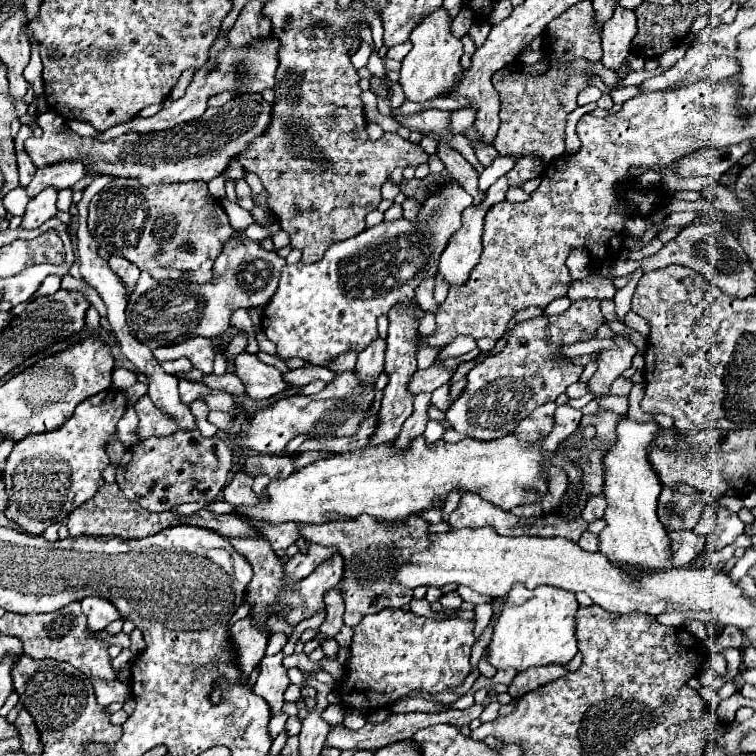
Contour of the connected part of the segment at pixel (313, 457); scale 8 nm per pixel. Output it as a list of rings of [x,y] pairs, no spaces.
[[[307,451],[303,454],[299,455],[294,462],[295,469],[294,471],[299,471],[305,466],[324,458],[330,458],[335,456],[336,454],[325,452],[317,452],[317,451]]]

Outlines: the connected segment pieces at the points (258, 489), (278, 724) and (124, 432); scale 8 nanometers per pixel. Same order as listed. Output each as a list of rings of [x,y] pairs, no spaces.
[[[259,475],[253,482],[253,492],[257,494],[257,498],[267,500],[266,487],[270,483],[270,479],[265,475]]]
[[[279,712],[277,716],[273,716],[273,718],[271,718],[269,732],[271,732],[271,736],[273,736],[273,738],[277,738],[277,734],[279,734],[279,732],[285,728],[285,722],[287,722],[287,718],[289,718],[289,716],[287,716],[285,712]]]
[[[127,408],[125,414],[123,414],[123,418],[121,418],[119,424],[117,424],[117,436],[123,440],[125,446],[133,446],[133,444],[137,442],[137,438],[135,438],[137,422],[139,422],[137,412],[135,412],[133,408]]]

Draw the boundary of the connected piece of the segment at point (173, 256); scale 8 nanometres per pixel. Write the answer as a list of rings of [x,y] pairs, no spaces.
[[[135,180],[109,182],[89,202],[91,236],[109,254],[117,254],[153,278],[209,282],[215,258],[233,228],[205,182],[139,186]]]

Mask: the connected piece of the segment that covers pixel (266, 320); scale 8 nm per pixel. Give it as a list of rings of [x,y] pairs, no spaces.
[[[445,182],[445,184],[439,184],[439,190],[429,194],[427,200],[421,204],[419,208],[419,214],[417,214],[417,220],[411,222],[411,220],[405,220],[405,218],[399,218],[399,220],[393,220],[393,222],[381,222],[379,226],[373,226],[373,228],[367,228],[363,230],[359,236],[353,236],[353,238],[347,238],[347,240],[341,240],[341,242],[335,242],[333,246],[329,246],[329,250],[325,252],[323,260],[315,262],[315,264],[303,264],[303,262],[297,262],[297,264],[291,264],[291,266],[285,266],[281,270],[281,280],[279,280],[279,288],[275,292],[275,296],[271,298],[271,302],[263,308],[263,332],[267,334],[267,338],[277,346],[277,354],[279,358],[283,360],[289,360],[289,358],[303,358],[305,362],[309,364],[317,364],[317,366],[329,366],[329,362],[333,362],[339,354],[347,354],[351,350],[355,352],[363,352],[371,342],[377,340],[377,318],[383,316],[383,314],[389,314],[391,308],[395,306],[411,306],[411,302],[415,302],[415,290],[417,286],[429,278],[429,276],[435,276],[439,270],[439,258],[443,254],[443,250],[447,248],[447,242],[453,238],[453,234],[461,228],[461,212],[471,206],[473,198],[459,186],[459,182]]]

